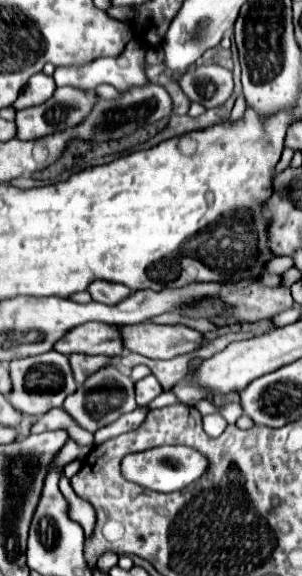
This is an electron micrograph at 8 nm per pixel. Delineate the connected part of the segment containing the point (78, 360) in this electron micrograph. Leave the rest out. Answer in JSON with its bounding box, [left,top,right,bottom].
[69,353,113,385]

